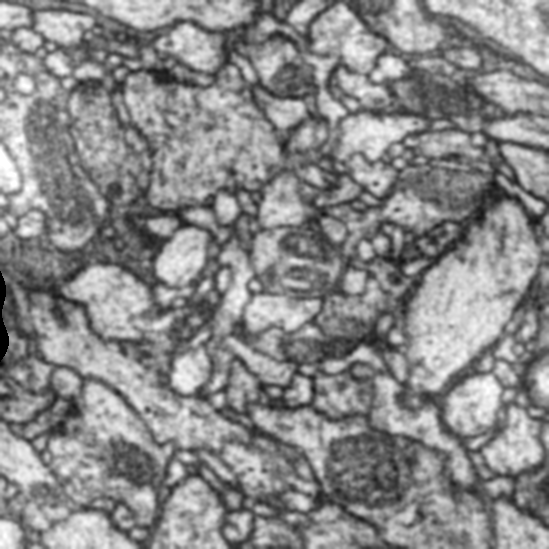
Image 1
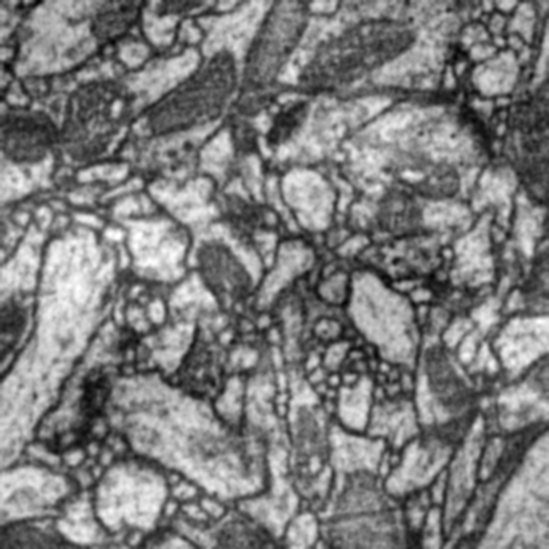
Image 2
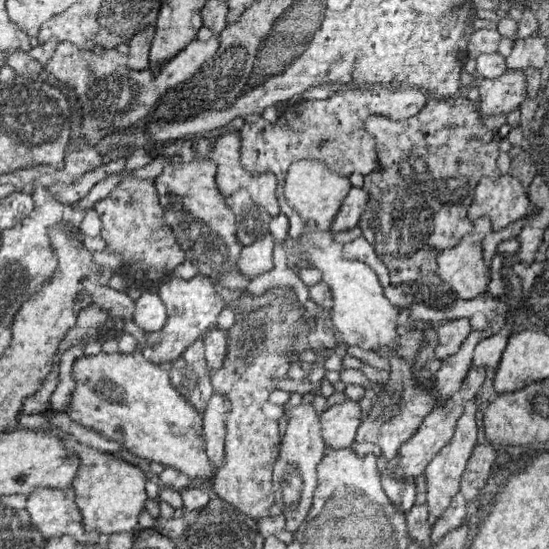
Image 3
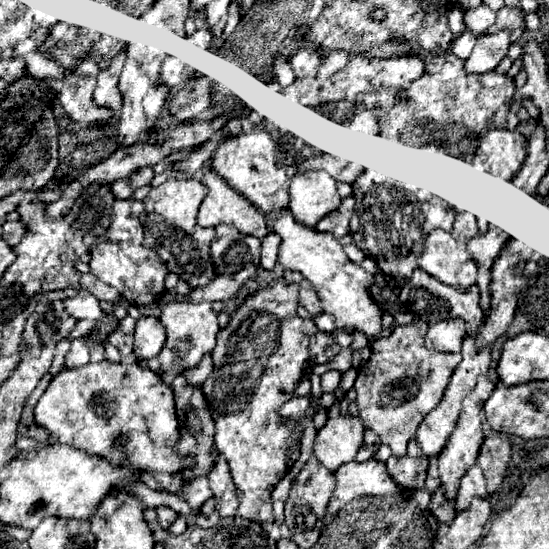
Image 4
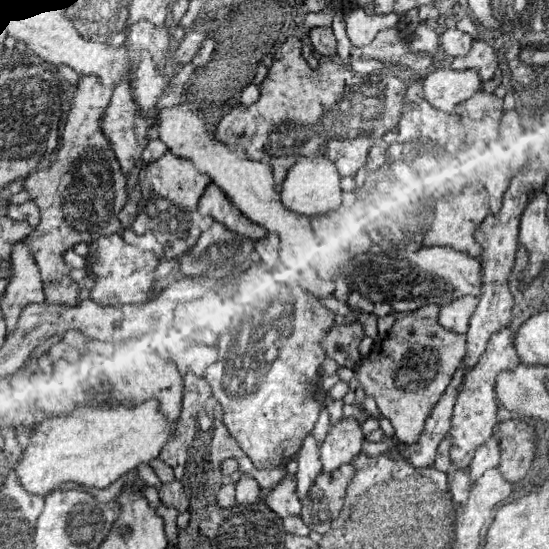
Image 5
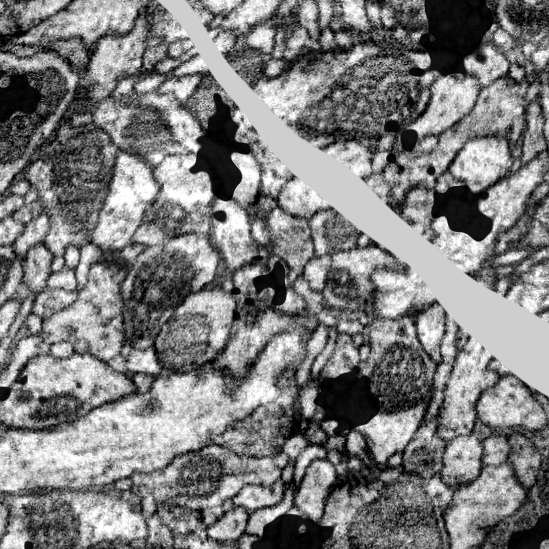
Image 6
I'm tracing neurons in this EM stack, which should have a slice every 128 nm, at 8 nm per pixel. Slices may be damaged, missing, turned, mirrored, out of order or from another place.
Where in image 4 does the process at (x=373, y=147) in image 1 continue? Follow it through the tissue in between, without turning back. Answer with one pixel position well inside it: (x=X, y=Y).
(x=343, y=287)

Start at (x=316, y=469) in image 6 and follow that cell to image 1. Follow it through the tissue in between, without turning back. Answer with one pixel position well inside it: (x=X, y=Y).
(x=378, y=177)

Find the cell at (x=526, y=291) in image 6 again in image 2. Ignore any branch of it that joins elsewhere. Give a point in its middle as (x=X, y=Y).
(x=463, y=469)

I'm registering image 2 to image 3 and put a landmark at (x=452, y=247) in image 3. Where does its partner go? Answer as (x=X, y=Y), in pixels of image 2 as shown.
(x=449, y=234)

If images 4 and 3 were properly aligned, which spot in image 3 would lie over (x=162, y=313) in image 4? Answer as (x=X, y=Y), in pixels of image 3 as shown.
(x=165, y=294)

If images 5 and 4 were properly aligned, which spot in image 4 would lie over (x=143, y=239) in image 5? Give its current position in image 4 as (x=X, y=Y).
(x=143, y=252)

